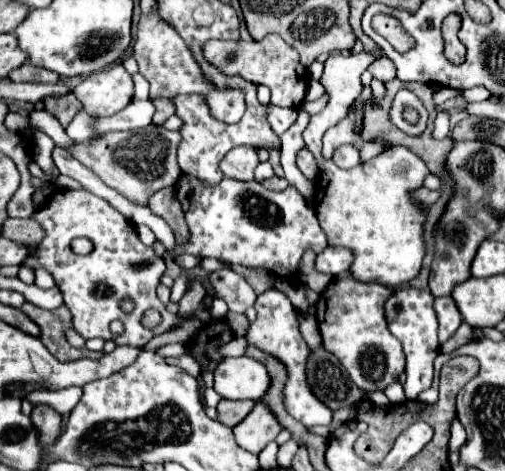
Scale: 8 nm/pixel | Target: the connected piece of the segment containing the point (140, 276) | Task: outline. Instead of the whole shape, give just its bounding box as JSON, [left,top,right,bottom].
[25,189,181,349]

